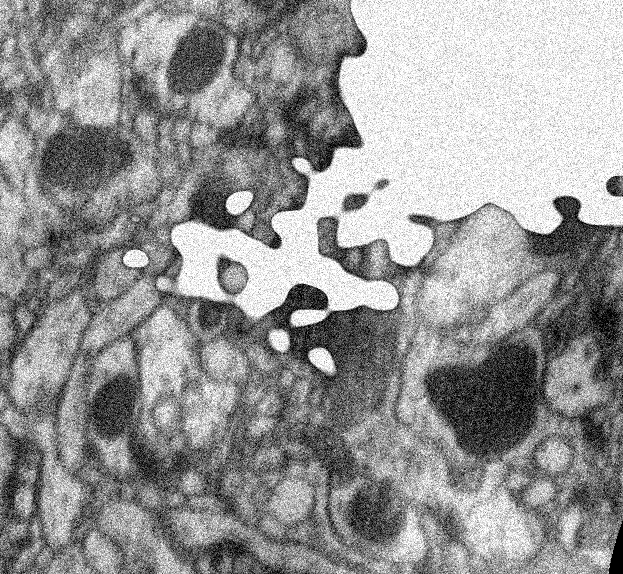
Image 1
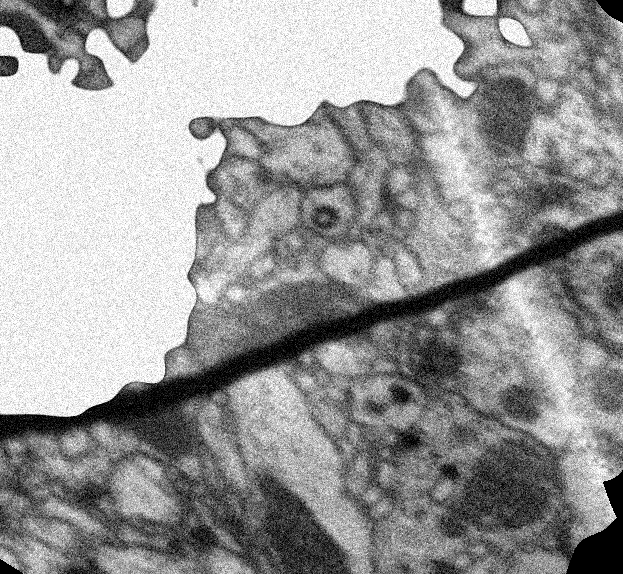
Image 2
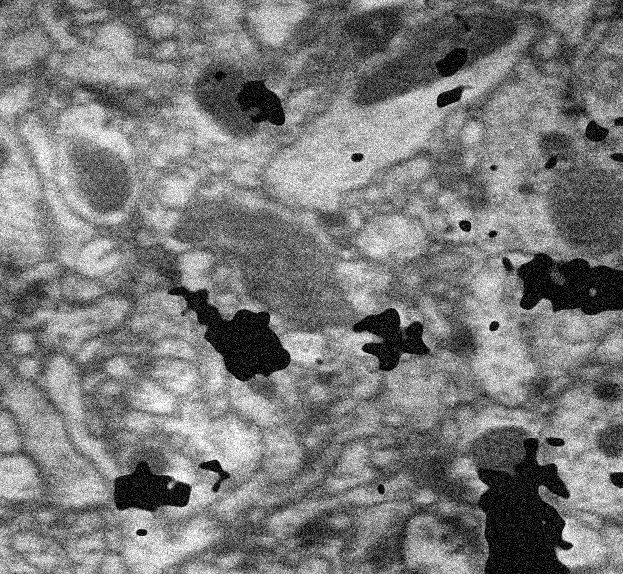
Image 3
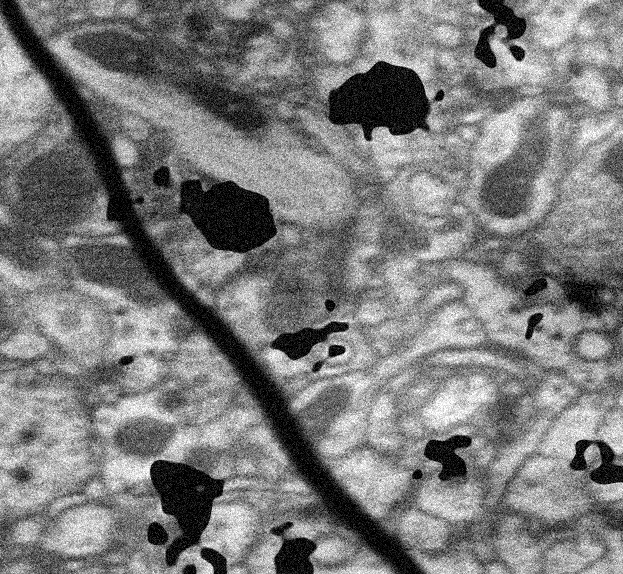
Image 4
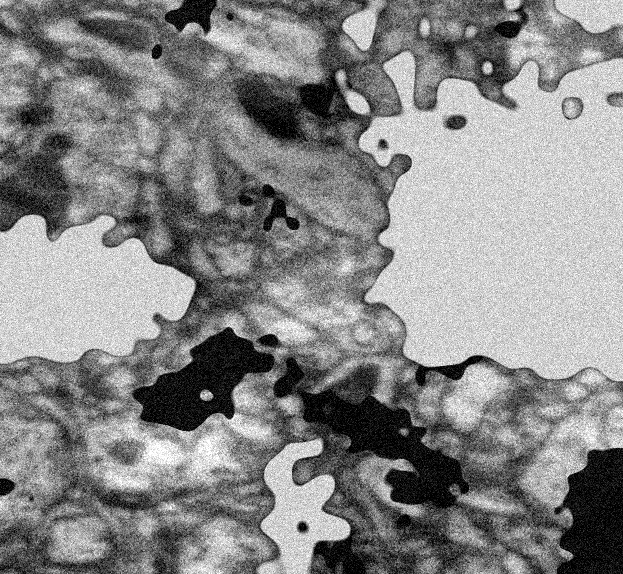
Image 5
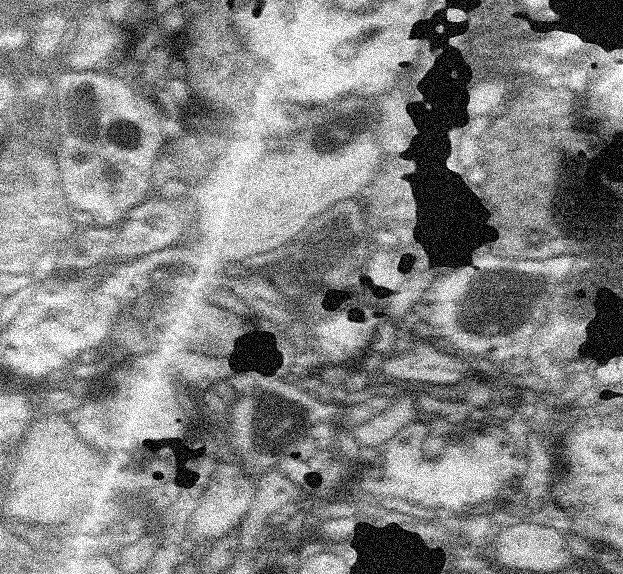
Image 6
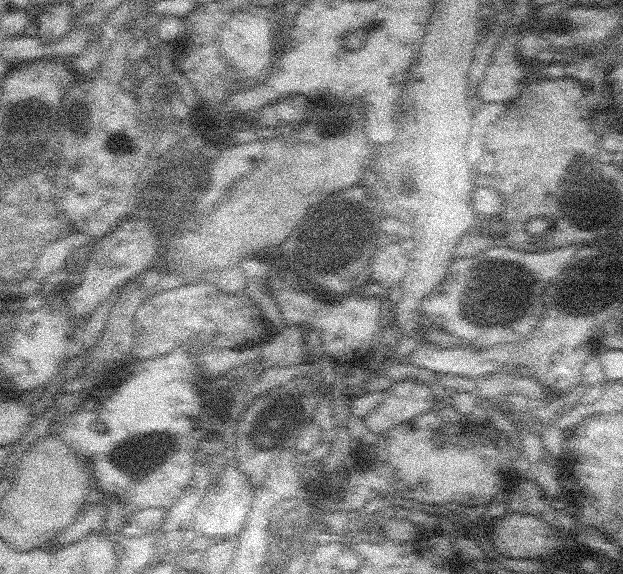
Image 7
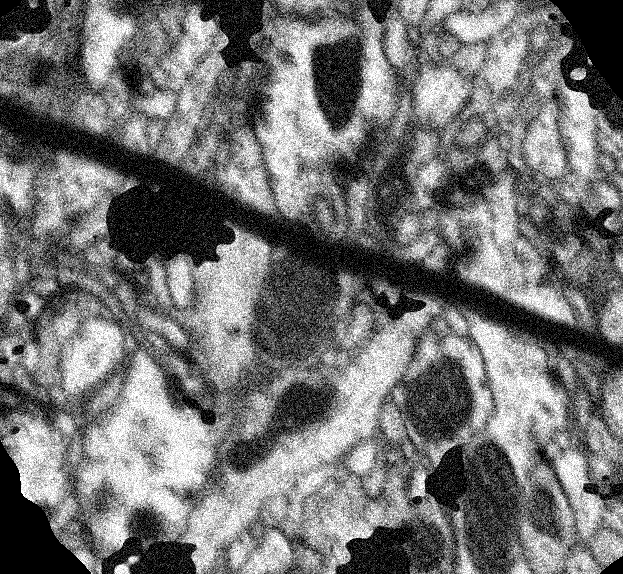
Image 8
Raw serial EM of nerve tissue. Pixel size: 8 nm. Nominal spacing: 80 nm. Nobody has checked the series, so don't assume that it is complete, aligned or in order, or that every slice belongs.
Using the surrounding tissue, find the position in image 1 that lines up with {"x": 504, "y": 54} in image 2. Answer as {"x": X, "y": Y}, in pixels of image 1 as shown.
{"x": 23, "y": 176}

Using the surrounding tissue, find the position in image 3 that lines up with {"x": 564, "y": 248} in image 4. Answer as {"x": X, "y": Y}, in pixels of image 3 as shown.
{"x": 49, "y": 242}

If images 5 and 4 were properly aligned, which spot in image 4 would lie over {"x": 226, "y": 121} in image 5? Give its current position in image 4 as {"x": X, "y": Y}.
{"x": 206, "y": 134}

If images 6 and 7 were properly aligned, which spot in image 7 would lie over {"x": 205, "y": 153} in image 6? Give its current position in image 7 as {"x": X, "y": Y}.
{"x": 200, "y": 162}

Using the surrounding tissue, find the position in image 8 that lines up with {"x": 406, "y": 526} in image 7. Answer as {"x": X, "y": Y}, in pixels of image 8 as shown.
{"x": 555, "y": 229}

